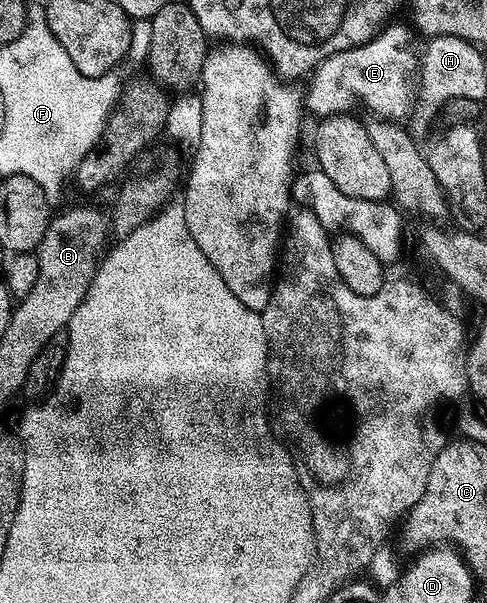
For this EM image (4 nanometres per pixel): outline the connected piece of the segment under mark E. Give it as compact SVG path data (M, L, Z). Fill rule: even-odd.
M388 25L379 35L361 47L351 47L348 51L334 53L326 61L322 61L315 71L311 72L312 84L306 91L306 107L316 117L338 115L351 101L352 95L365 99L376 110L375 114L393 121L404 121L409 117L414 98L413 76L418 71L418 59L412 56L412 35L404 27Z

